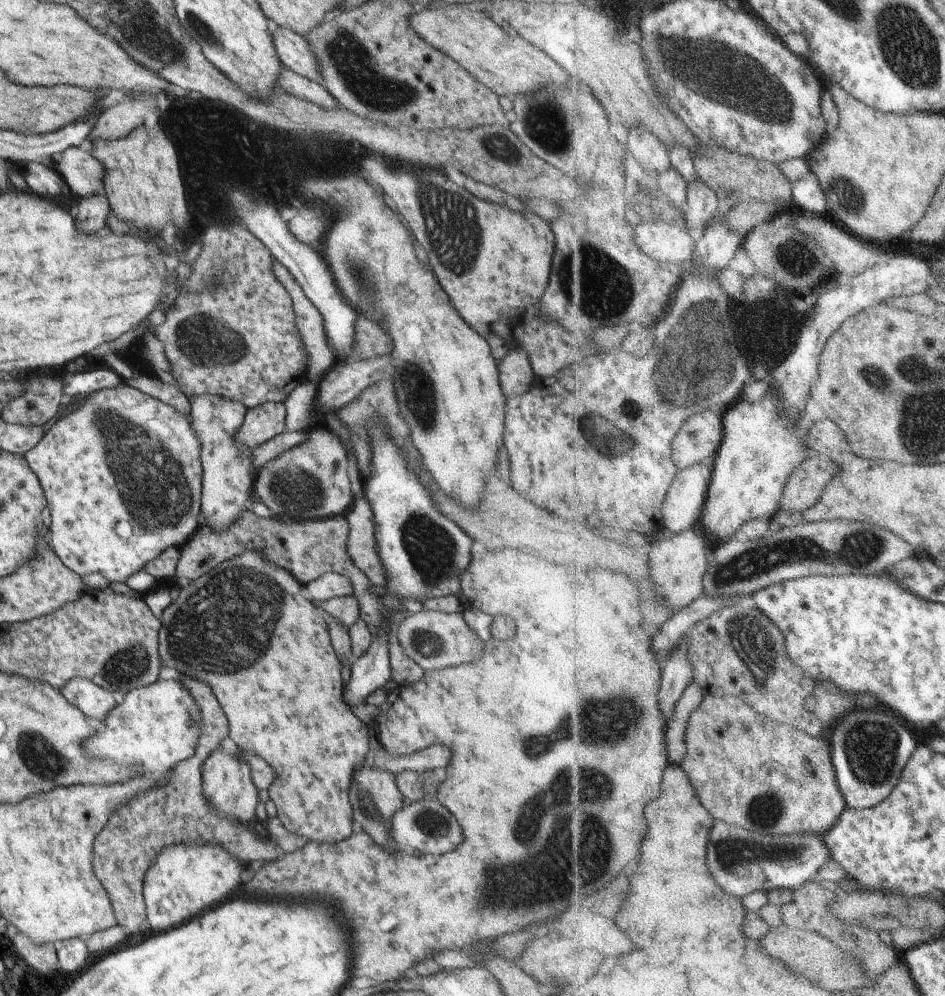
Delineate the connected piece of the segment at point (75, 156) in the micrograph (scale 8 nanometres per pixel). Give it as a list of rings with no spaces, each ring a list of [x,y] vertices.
[[[85,141],[81,146],[68,146],[54,158],[53,170],[65,181],[68,189],[79,196],[104,194],[104,166],[92,155],[92,144]]]

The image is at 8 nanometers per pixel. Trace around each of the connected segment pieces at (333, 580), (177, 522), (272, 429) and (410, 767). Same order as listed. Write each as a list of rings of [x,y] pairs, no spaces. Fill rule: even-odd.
[[[328,572],[320,574],[315,580],[303,586],[304,594],[312,599],[313,603],[322,603],[333,597],[342,597],[352,594],[352,586],[347,577]]]
[[[124,382],[115,385],[114,387],[108,389],[97,389],[93,392],[87,393],[82,397],[82,401],[72,410],[69,411],[66,415],[59,417],[58,420],[44,433],[41,437],[41,440],[35,446],[32,446],[26,453],[23,454],[28,462],[28,467],[35,473],[35,476],[38,478],[39,484],[41,485],[42,491],[44,492],[44,497],[46,498],[46,517],[48,521],[48,537],[46,542],[50,545],[50,549],[58,556],[59,562],[66,566],[69,570],[72,570],[75,574],[81,576],[81,574],[89,574],[89,572],[97,572],[104,576],[109,582],[123,582],[127,576],[142,570],[142,566],[145,563],[149,563],[151,559],[159,556],[164,548],[175,547],[179,549],[183,543],[194,533],[194,530],[199,527],[197,522],[197,513],[200,510],[200,492],[202,489],[201,486],[201,465],[199,460],[199,443],[198,440],[194,437],[194,432],[192,431],[192,426],[190,425],[190,417],[181,415],[175,412],[174,408],[165,403],[151,397],[139,389],[129,387]]]
[[[284,401],[261,403],[246,409],[234,434],[234,444],[252,449],[267,442],[285,428],[285,415]]]
[[[435,744],[428,746],[423,750],[403,755],[389,755],[385,750],[368,752],[367,761],[376,769],[383,769],[395,776],[398,772],[413,771],[421,774],[423,771],[429,771],[432,768],[447,767],[452,760],[452,752],[443,746],[443,744]]]

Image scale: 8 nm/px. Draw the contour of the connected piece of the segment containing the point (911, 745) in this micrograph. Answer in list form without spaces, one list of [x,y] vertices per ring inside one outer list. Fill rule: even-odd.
[[[883,706],[871,710],[856,710],[845,716],[839,717],[831,730],[831,744],[833,764],[838,773],[838,783],[846,798],[848,808],[854,811],[870,809],[881,804],[899,784],[903,769],[909,762],[911,755],[918,748],[917,740],[911,730],[907,730],[905,719],[897,716],[893,710],[885,709]]]

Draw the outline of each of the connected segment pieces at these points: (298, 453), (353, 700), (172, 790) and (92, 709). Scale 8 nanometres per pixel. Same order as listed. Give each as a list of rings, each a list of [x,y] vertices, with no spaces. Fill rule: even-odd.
[[[321,425],[307,430],[307,438],[256,469],[252,486],[258,501],[267,506],[275,520],[299,522],[343,514],[349,506],[347,458],[340,442]]]
[[[383,624],[369,648],[349,664],[349,678],[342,686],[342,701],[347,707],[365,704],[365,698],[391,678],[388,643]]]
[[[179,675],[181,680],[178,681],[190,692],[200,708],[200,734],[194,755],[177,763],[164,775],[169,778],[167,784],[122,803],[95,835],[92,846],[92,872],[108,894],[116,924],[122,926],[127,934],[139,932],[141,924],[145,922],[142,880],[154,856],[171,843],[187,842],[187,834],[193,838],[193,830],[203,830],[207,814],[212,810],[209,810],[201,791],[199,768],[211,751],[219,746],[219,742],[228,736],[227,719],[206,683],[193,680],[193,676]]]
[[[87,677],[69,679],[59,688],[59,692],[90,721],[102,720],[107,711],[116,705],[109,689],[95,684]]]

